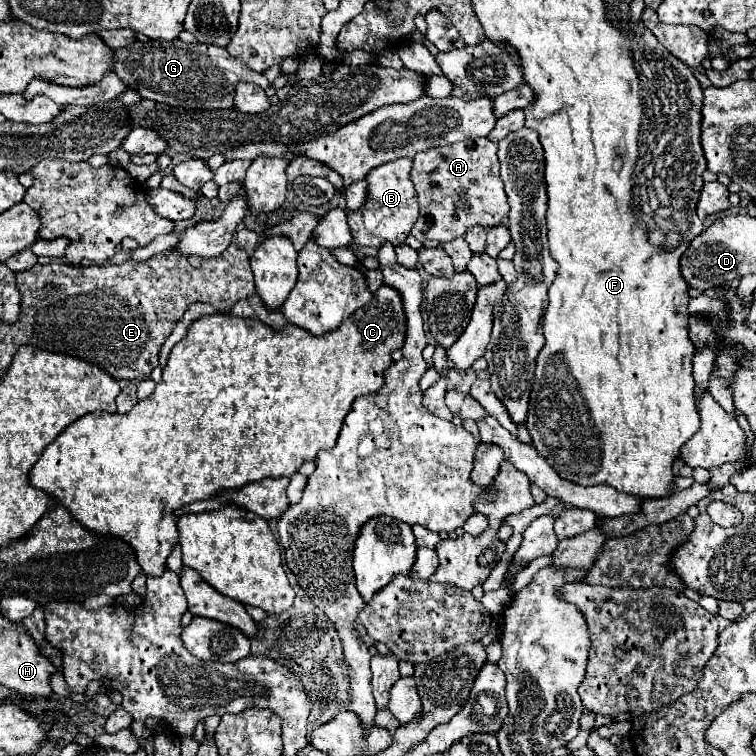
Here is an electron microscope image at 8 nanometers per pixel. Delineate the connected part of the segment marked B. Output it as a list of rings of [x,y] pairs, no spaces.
[[[395,159],[387,165],[379,165],[367,173],[367,191],[369,199],[365,201],[363,209],[359,211],[347,211],[347,223],[353,233],[353,245],[351,251],[357,255],[357,259],[363,259],[365,255],[377,255],[381,243],[391,241],[393,245],[399,245],[405,241],[405,237],[411,231],[411,225],[415,225],[419,217],[417,197],[415,189],[409,179],[411,173],[411,159]]]

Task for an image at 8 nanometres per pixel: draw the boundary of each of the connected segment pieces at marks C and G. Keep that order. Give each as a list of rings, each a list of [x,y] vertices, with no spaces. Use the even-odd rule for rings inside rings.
[[[381,285],[375,293],[373,299],[357,309],[351,317],[347,317],[335,331],[325,333],[325,335],[311,335],[309,331],[287,323],[283,329],[271,329],[269,325],[263,325],[261,321],[247,319],[247,317],[231,317],[227,313],[215,313],[215,315],[205,315],[197,321],[193,321],[187,329],[187,335],[171,349],[169,361],[163,367],[163,379],[147,397],[145,401],[139,401],[129,413],[119,415],[119,413],[87,413],[79,421],[71,423],[47,449],[43,451],[41,459],[37,461],[37,467],[31,469],[29,483],[37,489],[43,489],[51,493],[61,505],[71,509],[71,515],[77,517],[87,529],[95,533],[111,533],[127,543],[137,553],[137,561],[141,569],[147,575],[161,575],[165,569],[165,561],[177,543],[177,527],[173,519],[173,511],[183,507],[185,503],[199,501],[199,499],[211,499],[217,495],[221,489],[239,489],[245,483],[261,481],[265,477],[283,477],[283,475],[293,475],[301,463],[313,461],[321,449],[331,449],[337,441],[337,435],[341,431],[345,415],[351,411],[351,405],[357,397],[361,395],[373,395],[383,387],[383,373],[389,369],[393,363],[391,353],[395,349],[403,347],[407,333],[407,317],[403,313],[403,297],[397,289],[391,289],[387,285]]]
[[[137,39],[133,45],[115,51],[113,71],[123,81],[127,81],[131,89],[141,93],[141,97],[183,109],[231,109],[235,85],[241,81],[263,85],[263,89],[269,87],[269,81],[261,73],[255,73],[253,69],[231,57],[225,47],[183,43],[179,39]]]

